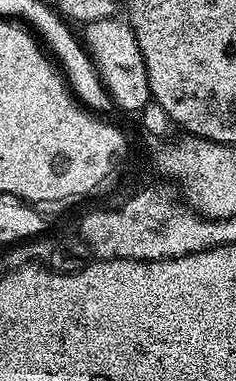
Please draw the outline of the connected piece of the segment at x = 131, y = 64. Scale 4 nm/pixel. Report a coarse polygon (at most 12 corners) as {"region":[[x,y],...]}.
{"region":[[126,18],[86,24],[81,42],[120,112],[152,102]]}

